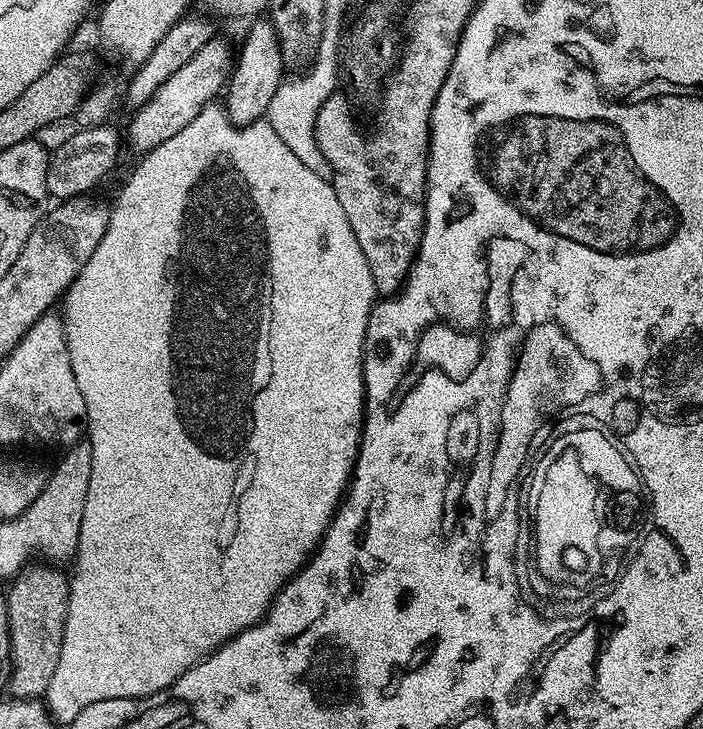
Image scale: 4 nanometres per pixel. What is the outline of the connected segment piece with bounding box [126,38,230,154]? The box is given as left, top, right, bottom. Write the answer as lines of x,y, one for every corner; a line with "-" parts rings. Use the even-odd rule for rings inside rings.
213,38
206,42
206,46
202,46
202,50
198,50
198,54
194,54
194,58
190,58
186,66
182,66
182,70
174,70
174,74
170,74
170,78
162,82
154,98
131,113
132,121
128,124
128,132
126,128
126,140
127,143
128,140
132,143
136,154
154,150
162,142
166,142
166,138
174,138
174,134
178,134
178,130
182,130
186,122
198,118
200,111
207,104
213,103
219,92
221,95
230,75
230,56
228,60
227,42
220,39

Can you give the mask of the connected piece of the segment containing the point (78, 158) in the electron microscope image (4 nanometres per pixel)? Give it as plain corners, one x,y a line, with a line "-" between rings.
105,122
97,124
95,128
81,127
80,132
73,134
69,140
64,140
57,146
56,152
51,153
48,162
48,177
46,178
46,186
48,187
49,197
55,198
57,201
72,200
76,196
82,196
91,193
91,188
96,188
103,182
108,171
115,166
120,160
120,140
122,144
122,132
116,128
111,128
111,123

